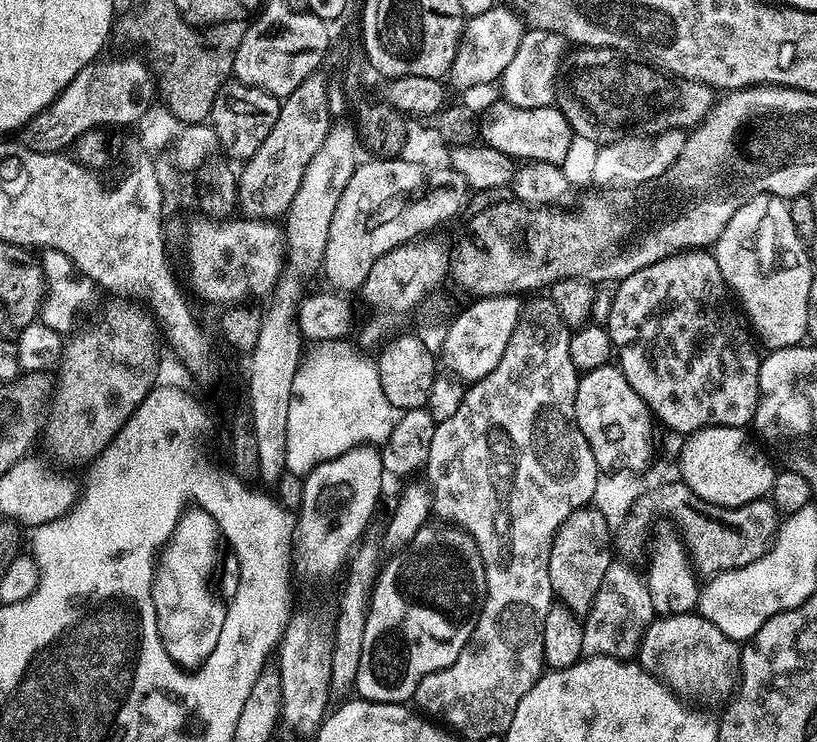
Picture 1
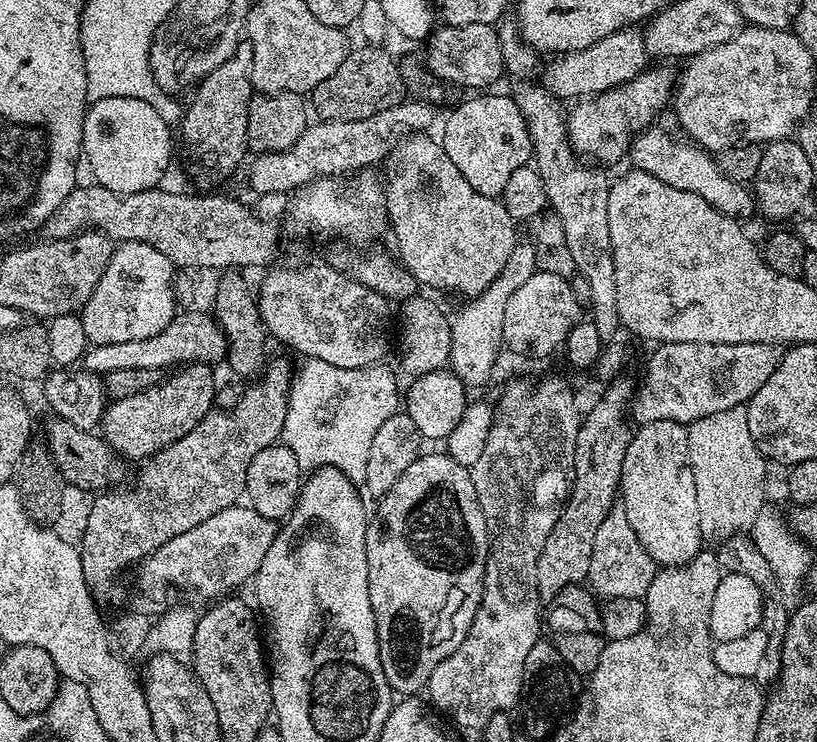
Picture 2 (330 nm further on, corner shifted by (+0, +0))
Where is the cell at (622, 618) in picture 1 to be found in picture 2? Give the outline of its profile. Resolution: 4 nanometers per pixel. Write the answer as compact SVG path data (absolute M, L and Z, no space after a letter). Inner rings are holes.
M613 507L612 512L606 514L606 522L598 526L598 538L594 538L587 578L591 591L600 598L643 598L650 590L657 571L657 563L641 546L624 509Z

